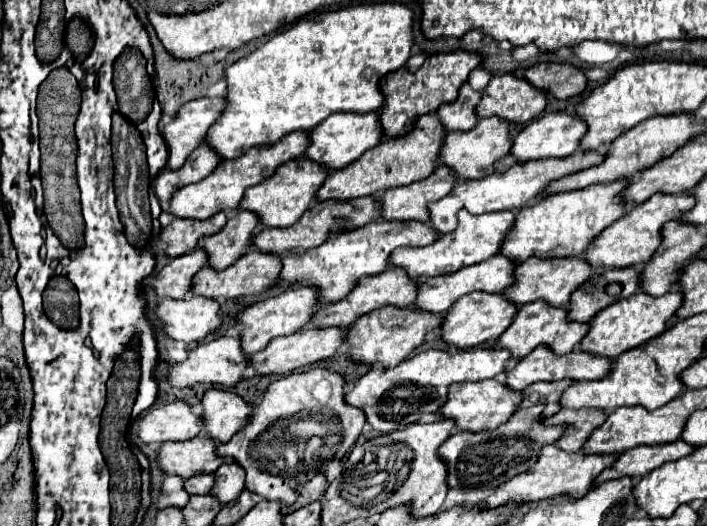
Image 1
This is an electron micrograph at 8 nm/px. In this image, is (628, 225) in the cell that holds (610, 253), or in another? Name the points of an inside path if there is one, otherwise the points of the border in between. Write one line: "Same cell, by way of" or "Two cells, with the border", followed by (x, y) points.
Same cell, by way of (604, 248)

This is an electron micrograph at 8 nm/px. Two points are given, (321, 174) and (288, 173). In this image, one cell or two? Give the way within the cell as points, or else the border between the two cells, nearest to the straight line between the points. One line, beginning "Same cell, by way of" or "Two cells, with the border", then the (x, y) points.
Same cell, by way of (304, 176)

